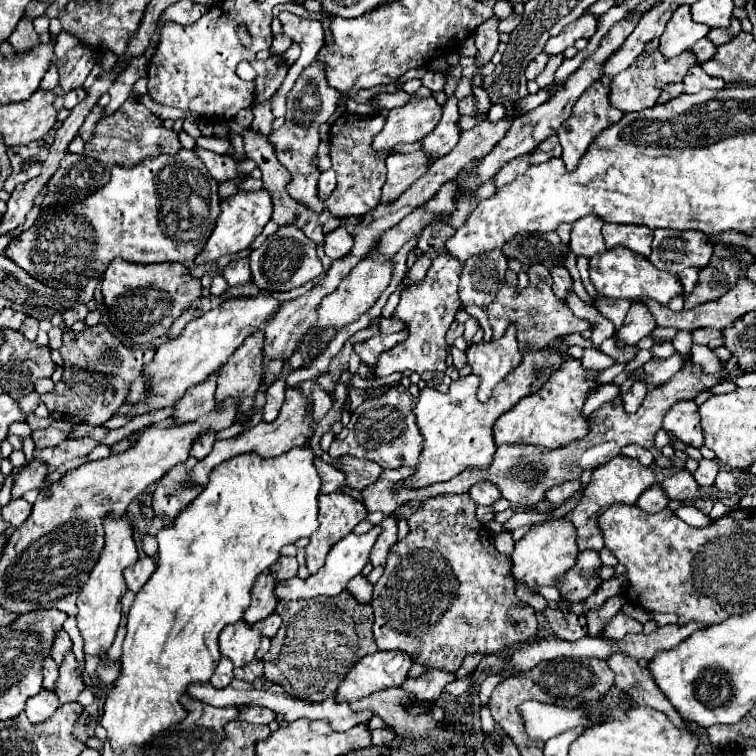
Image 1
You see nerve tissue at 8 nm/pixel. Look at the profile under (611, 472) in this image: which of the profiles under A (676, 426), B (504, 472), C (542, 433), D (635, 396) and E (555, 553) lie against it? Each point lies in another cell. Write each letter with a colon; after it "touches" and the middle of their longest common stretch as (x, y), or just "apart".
A: apart
B: touches (607, 461)
C: apart
D: apart
E: touches (575, 532)

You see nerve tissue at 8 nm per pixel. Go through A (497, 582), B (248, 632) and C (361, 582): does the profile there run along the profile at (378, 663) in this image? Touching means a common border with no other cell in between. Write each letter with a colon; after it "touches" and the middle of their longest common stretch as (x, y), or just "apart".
A: touches (400, 651)
B: apart
C: apart

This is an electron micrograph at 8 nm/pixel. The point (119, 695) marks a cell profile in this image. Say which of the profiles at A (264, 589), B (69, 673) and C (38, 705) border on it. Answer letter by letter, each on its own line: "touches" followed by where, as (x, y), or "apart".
A: touches (251, 589)
B: apart
C: apart

